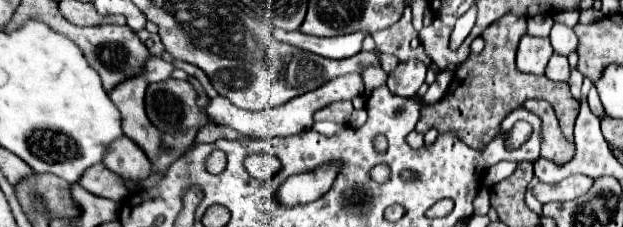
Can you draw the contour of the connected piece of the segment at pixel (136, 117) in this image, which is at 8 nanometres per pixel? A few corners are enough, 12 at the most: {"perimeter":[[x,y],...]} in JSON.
{"perimeter":[[132,76],[108,92],[122,130],[150,160],[160,130],[144,112],[146,78]]}

